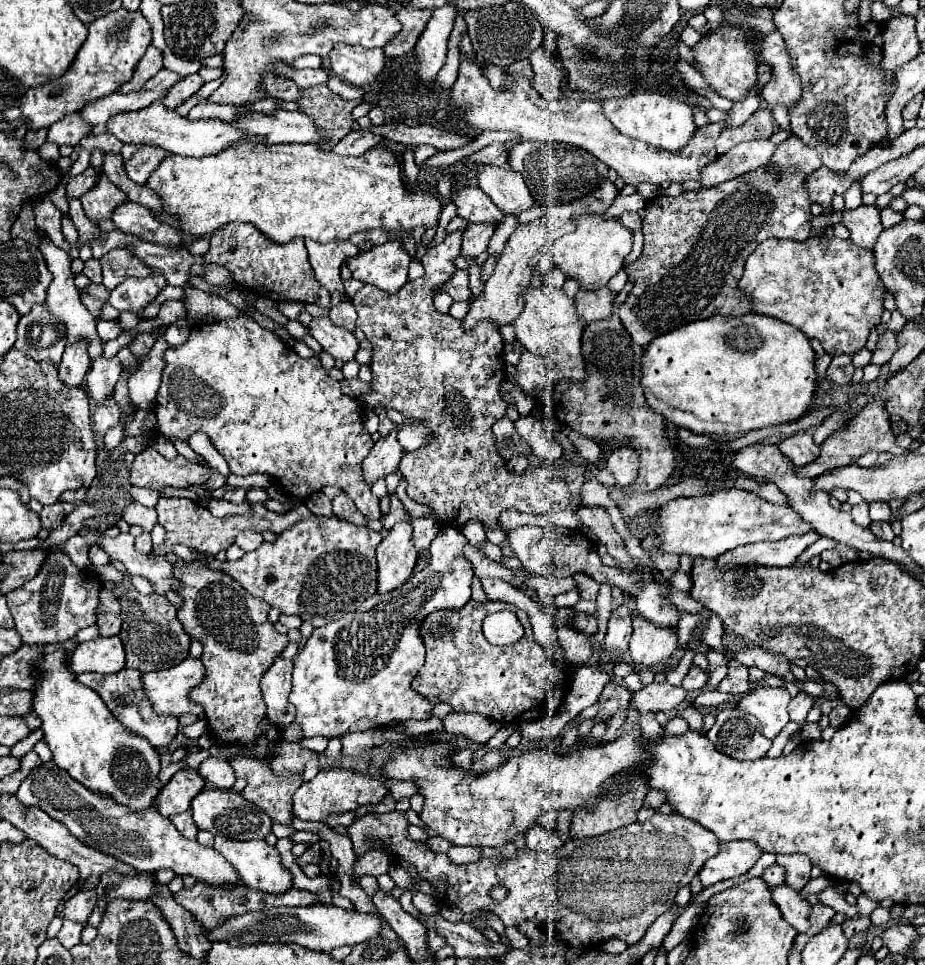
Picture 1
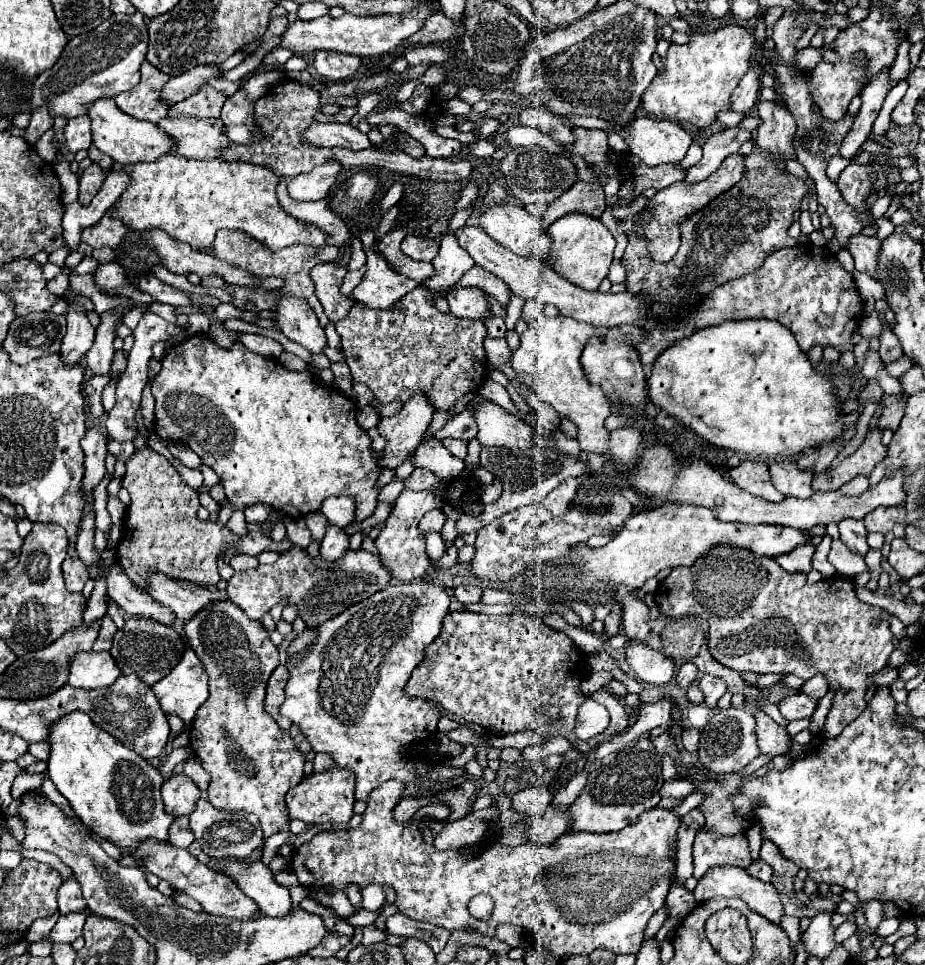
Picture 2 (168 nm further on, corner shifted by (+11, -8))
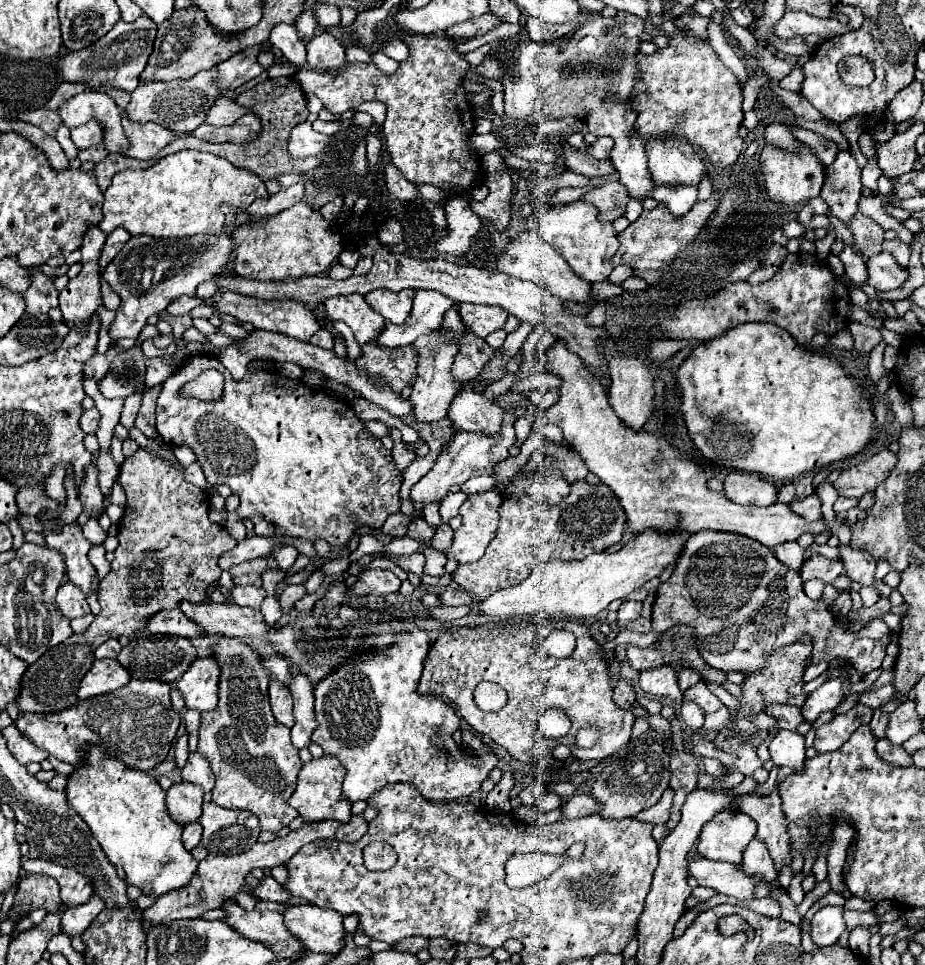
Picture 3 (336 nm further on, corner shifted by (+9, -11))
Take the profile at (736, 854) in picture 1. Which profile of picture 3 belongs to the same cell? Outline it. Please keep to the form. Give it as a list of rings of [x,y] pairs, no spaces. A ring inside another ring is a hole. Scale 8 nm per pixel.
[[[722,810],[704,824],[698,852],[710,860],[740,862],[746,844],[756,836],[754,820],[738,810]]]

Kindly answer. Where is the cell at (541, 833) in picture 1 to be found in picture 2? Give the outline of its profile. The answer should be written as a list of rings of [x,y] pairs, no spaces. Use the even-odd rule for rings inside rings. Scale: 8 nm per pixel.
[[[550,805],[546,815],[530,827],[530,843],[552,845],[568,829],[568,811],[558,811]]]

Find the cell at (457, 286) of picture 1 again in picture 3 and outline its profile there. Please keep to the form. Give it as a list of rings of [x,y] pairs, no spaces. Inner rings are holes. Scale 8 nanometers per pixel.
[[[460,304],[460,316],[470,332],[486,338],[490,332],[500,330],[508,318],[508,312],[498,306],[480,304]]]

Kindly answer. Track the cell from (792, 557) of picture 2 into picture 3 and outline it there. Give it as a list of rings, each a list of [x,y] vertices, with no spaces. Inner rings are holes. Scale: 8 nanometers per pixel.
[[[812,556],[800,570],[800,576],[802,580],[812,580],[812,578],[818,578],[826,584],[834,582],[838,578],[838,574],[842,572],[842,562],[838,560],[828,560],[824,556]]]

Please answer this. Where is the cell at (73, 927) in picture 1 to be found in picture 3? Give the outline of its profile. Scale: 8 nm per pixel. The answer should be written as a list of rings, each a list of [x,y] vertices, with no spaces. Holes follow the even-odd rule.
[[[90,896],[90,902],[76,908],[68,908],[62,916],[62,932],[68,936],[80,936],[92,920],[106,908],[106,902],[100,896]]]

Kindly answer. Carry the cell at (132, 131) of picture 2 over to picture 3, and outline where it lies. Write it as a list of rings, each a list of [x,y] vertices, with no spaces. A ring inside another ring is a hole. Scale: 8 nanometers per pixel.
[[[94,90],[82,92],[78,96],[72,96],[66,100],[58,110],[62,124],[66,128],[74,128],[78,124],[84,124],[90,118],[96,118],[104,130],[104,146],[108,152],[122,152],[126,148],[126,136],[120,126],[120,108],[108,94],[100,94]]]

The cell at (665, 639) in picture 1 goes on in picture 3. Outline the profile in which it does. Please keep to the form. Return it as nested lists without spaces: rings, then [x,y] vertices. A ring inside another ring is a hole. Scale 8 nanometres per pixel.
[[[658,666],[658,668],[642,672],[640,686],[650,696],[682,700],[682,690],[678,688],[678,678],[672,666]]]

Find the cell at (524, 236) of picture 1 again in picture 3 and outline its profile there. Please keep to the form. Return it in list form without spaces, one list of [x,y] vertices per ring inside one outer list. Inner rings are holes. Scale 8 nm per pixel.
[[[606,182],[600,188],[588,192],[582,200],[592,202],[600,210],[600,220],[614,222],[624,216],[628,204],[628,192],[620,182]]]

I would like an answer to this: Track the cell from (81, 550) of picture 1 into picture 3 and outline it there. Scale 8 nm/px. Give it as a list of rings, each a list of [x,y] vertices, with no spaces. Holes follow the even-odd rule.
[[[74,584],[60,586],[60,590],[56,594],[56,604],[58,604],[62,616],[66,616],[68,620],[90,614],[86,596],[82,596],[82,592],[78,592],[78,588],[74,588]]]

